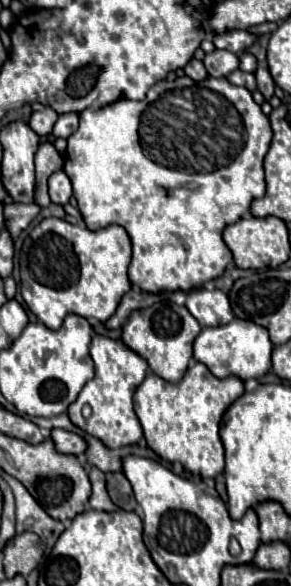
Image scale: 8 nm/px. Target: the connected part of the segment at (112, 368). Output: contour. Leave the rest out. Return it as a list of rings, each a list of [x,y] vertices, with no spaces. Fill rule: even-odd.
[[[105,335],[93,337],[91,357],[95,363],[95,377],[83,387],[83,391],[79,393],[75,403],[69,405],[69,409],[67,409],[69,419],[79,429],[101,439],[107,447],[123,447],[123,445],[137,443],[143,437],[143,429],[133,411],[133,393],[147,375],[147,369],[149,369],[147,361],[141,355],[137,355],[135,351],[131,351],[123,341],[117,341],[117,339],[111,339]],[[85,403],[89,403],[93,409],[89,419],[85,419],[81,415],[81,409]]]

